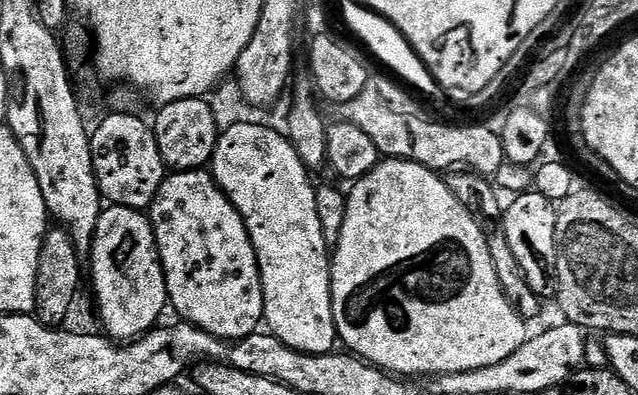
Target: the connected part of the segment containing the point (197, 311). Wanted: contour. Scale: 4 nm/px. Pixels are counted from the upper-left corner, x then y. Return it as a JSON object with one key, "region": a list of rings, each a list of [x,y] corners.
{"region":[[[205,169],[170,174],[162,181],[153,203],[147,208],[147,214],[153,224],[157,253],[161,256],[165,288],[172,310],[174,307],[184,322],[211,333],[217,339],[236,341],[258,334],[265,317],[265,294],[257,254],[253,242],[249,240],[249,231],[241,220],[241,214],[221,192],[212,174]]]}

